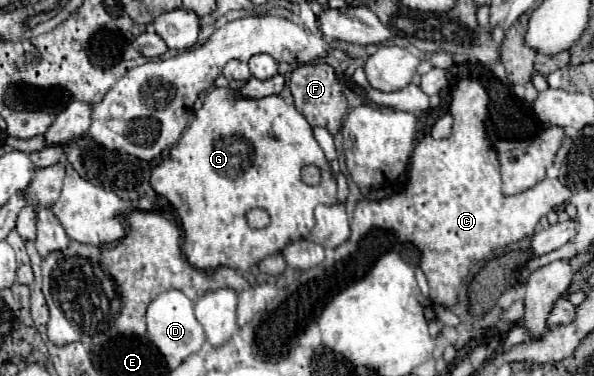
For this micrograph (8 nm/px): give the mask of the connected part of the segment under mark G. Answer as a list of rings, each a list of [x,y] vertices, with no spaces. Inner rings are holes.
[[[215,87],[203,99],[203,107],[195,113],[181,139],[171,147],[169,157],[153,167],[151,185],[155,193],[163,195],[181,219],[183,229],[183,255],[195,267],[203,271],[215,271],[219,267],[235,269],[239,275],[251,273],[251,269],[265,257],[277,255],[293,241],[305,239],[315,225],[313,209],[317,205],[335,205],[337,181],[333,183],[331,163],[313,137],[307,119],[279,95],[265,99],[237,97],[233,89]],[[317,165],[321,169],[319,185],[305,185],[301,181],[301,167]],[[253,207],[261,207],[269,213],[271,223],[265,229],[251,229],[245,213]]]

